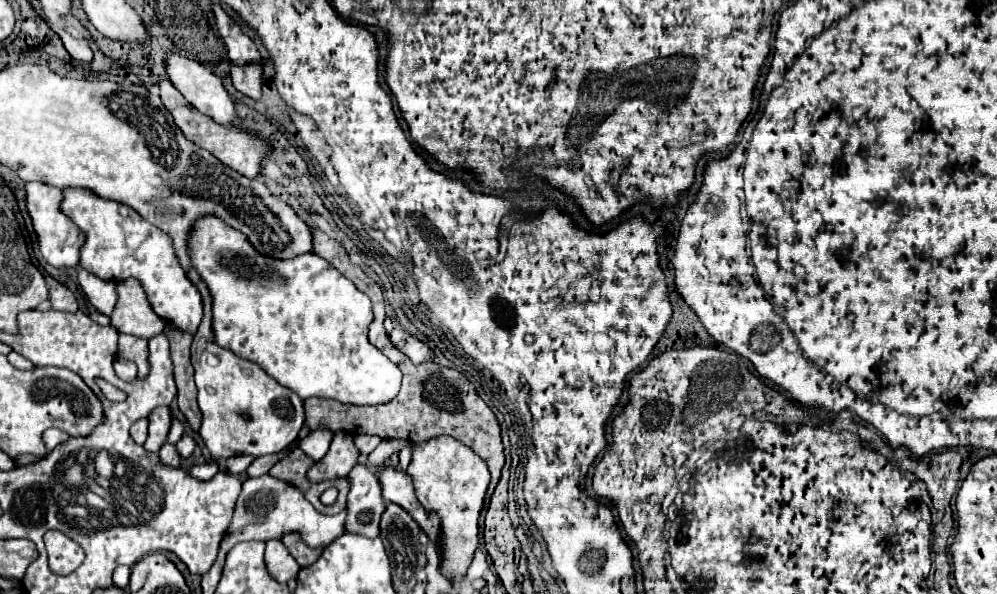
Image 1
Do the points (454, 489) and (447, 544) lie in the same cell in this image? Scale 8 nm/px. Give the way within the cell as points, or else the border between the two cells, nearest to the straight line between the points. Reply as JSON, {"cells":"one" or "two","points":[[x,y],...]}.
{"cells":"one","points":[[454,513]]}

